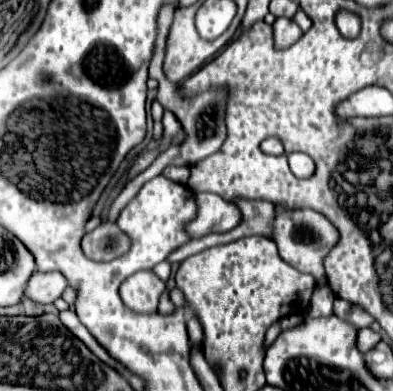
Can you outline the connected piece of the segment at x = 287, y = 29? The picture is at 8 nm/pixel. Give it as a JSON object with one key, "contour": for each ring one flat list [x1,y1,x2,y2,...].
{"contour":[[278,17,274,21,274,37,276,37,276,47,288,47,302,35,302,29,296,25,294,19,288,17]]}

